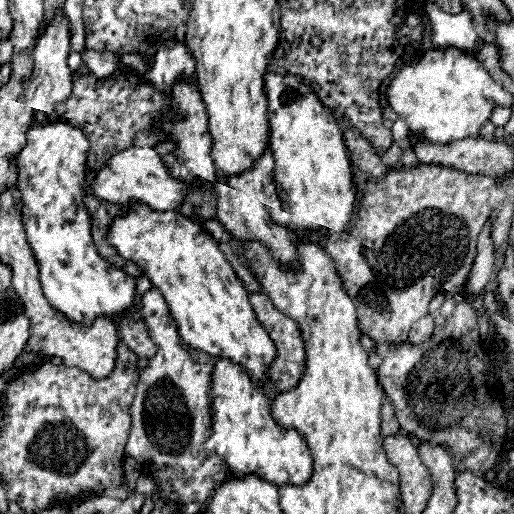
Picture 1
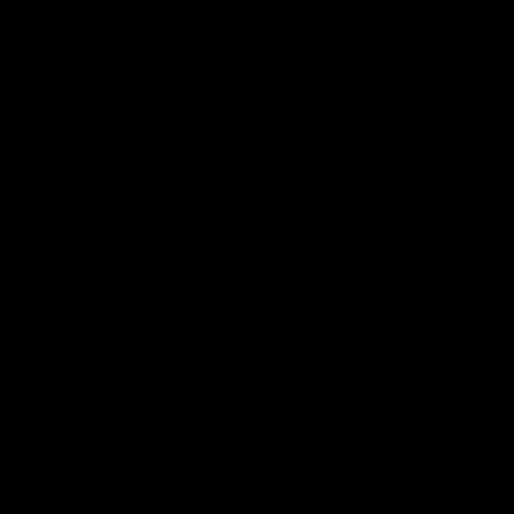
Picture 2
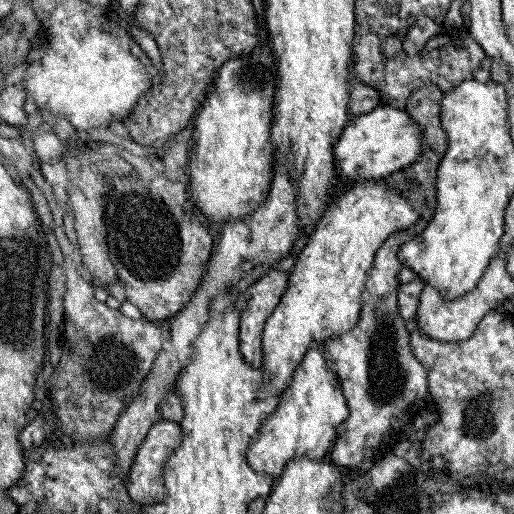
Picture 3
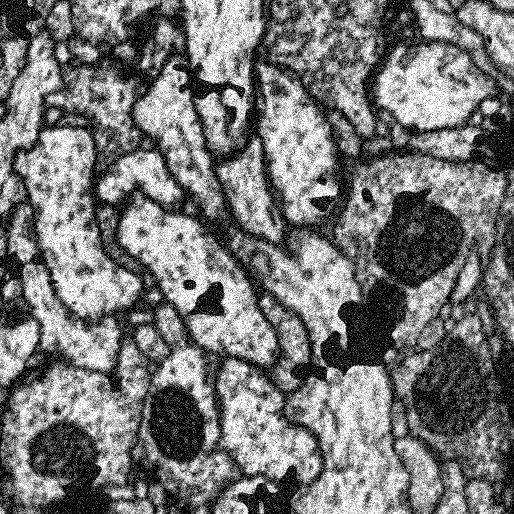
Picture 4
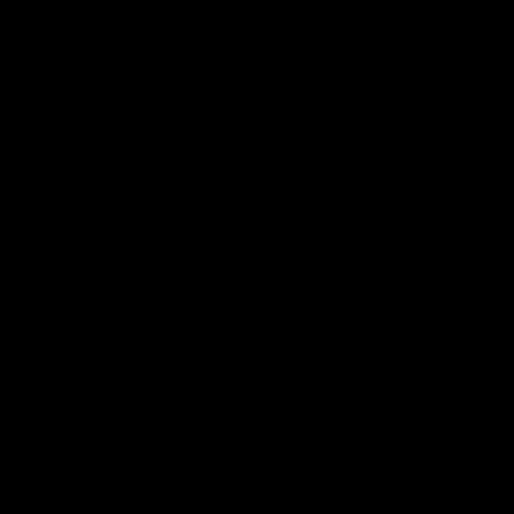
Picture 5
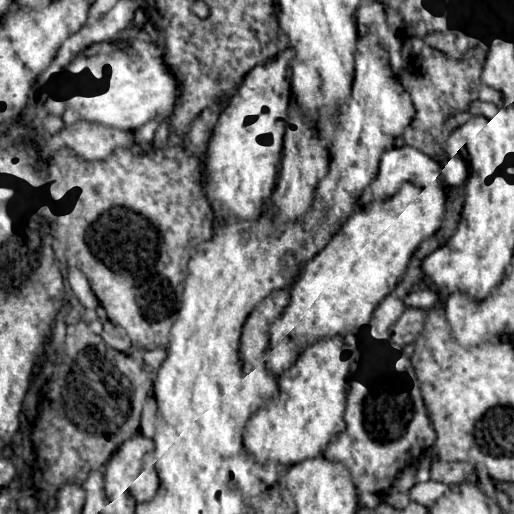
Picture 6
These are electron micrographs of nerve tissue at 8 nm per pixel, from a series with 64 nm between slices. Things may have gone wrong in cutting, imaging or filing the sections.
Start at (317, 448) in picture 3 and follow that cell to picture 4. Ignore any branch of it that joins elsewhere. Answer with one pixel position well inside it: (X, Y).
(249, 406)

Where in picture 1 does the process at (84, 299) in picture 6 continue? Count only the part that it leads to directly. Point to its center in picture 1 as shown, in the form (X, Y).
(480, 272)

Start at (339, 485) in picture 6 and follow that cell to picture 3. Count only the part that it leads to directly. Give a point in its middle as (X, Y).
(306, 505)

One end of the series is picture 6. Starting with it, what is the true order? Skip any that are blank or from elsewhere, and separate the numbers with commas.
6, 4, 1, 3

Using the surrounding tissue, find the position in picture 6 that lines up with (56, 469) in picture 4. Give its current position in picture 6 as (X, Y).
(508, 450)

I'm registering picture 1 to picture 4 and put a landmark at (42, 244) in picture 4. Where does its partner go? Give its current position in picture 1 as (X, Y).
(33, 240)

